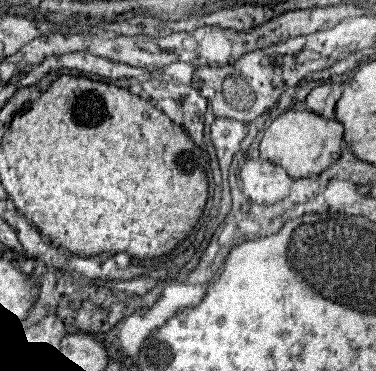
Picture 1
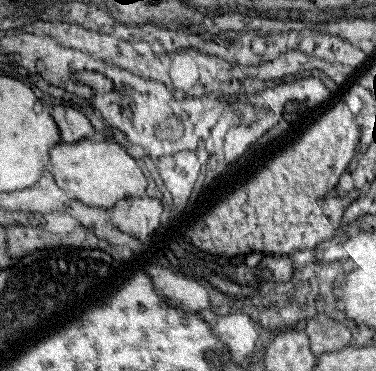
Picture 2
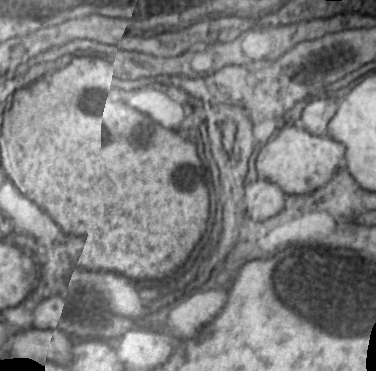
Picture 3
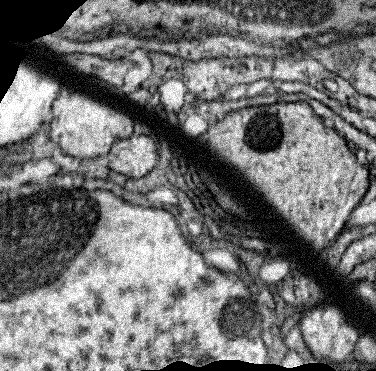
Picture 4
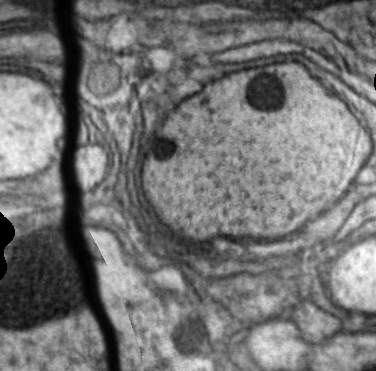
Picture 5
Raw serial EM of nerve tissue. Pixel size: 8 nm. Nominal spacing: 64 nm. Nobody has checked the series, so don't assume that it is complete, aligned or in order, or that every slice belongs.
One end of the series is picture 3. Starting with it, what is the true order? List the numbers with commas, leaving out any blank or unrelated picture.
3, 2, 1, 5, 4

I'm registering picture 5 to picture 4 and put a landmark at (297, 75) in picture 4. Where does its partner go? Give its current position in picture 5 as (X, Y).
(293, 37)

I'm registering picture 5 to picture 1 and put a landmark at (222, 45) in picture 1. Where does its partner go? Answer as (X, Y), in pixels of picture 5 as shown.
(117, 32)

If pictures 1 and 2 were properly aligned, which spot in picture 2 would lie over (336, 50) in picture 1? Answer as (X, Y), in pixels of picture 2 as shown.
(54, 70)

